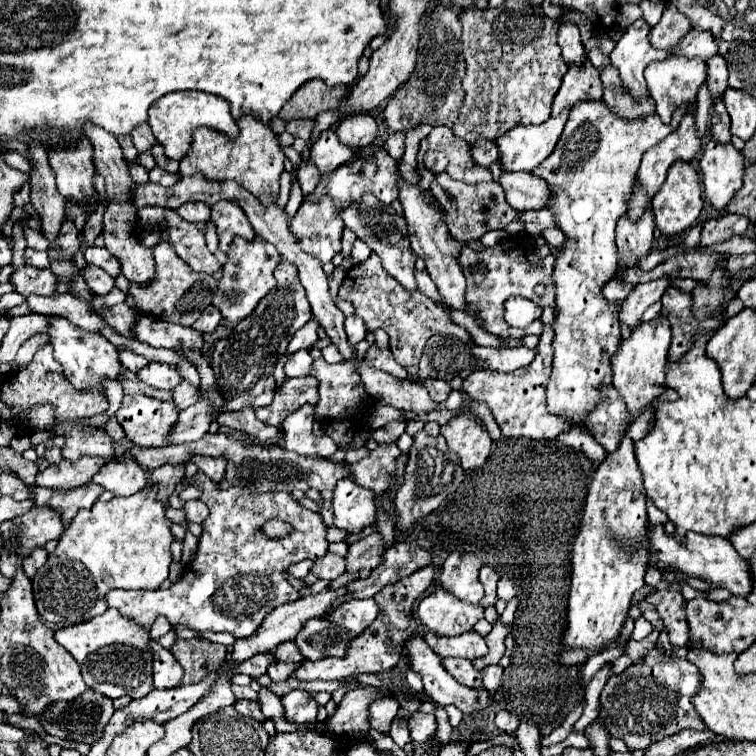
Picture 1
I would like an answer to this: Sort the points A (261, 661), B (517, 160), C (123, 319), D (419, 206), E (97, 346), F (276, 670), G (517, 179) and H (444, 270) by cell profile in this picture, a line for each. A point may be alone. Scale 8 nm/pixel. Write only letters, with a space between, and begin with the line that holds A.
A
B
C
D H
E
F
G

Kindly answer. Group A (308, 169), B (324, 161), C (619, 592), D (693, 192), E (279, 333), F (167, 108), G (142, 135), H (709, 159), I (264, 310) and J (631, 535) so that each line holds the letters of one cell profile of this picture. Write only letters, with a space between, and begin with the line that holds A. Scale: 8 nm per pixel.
A
B
C J
D
E I
F
G
H

